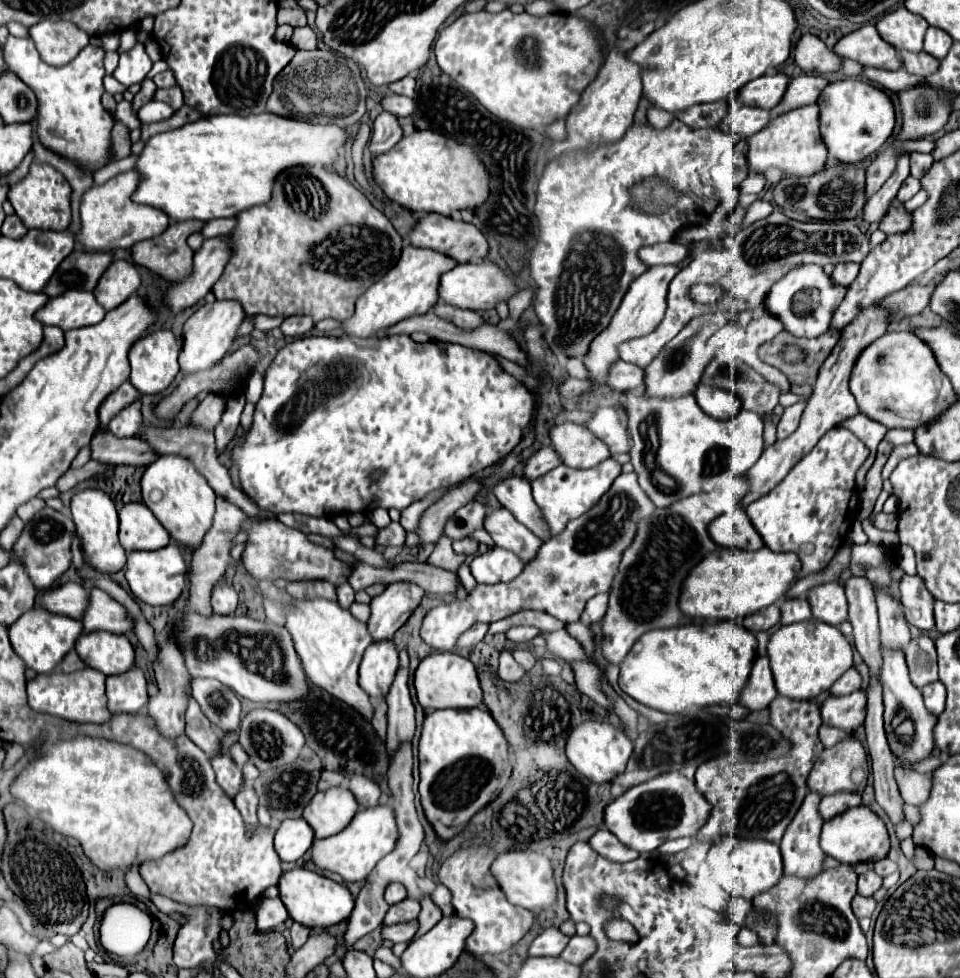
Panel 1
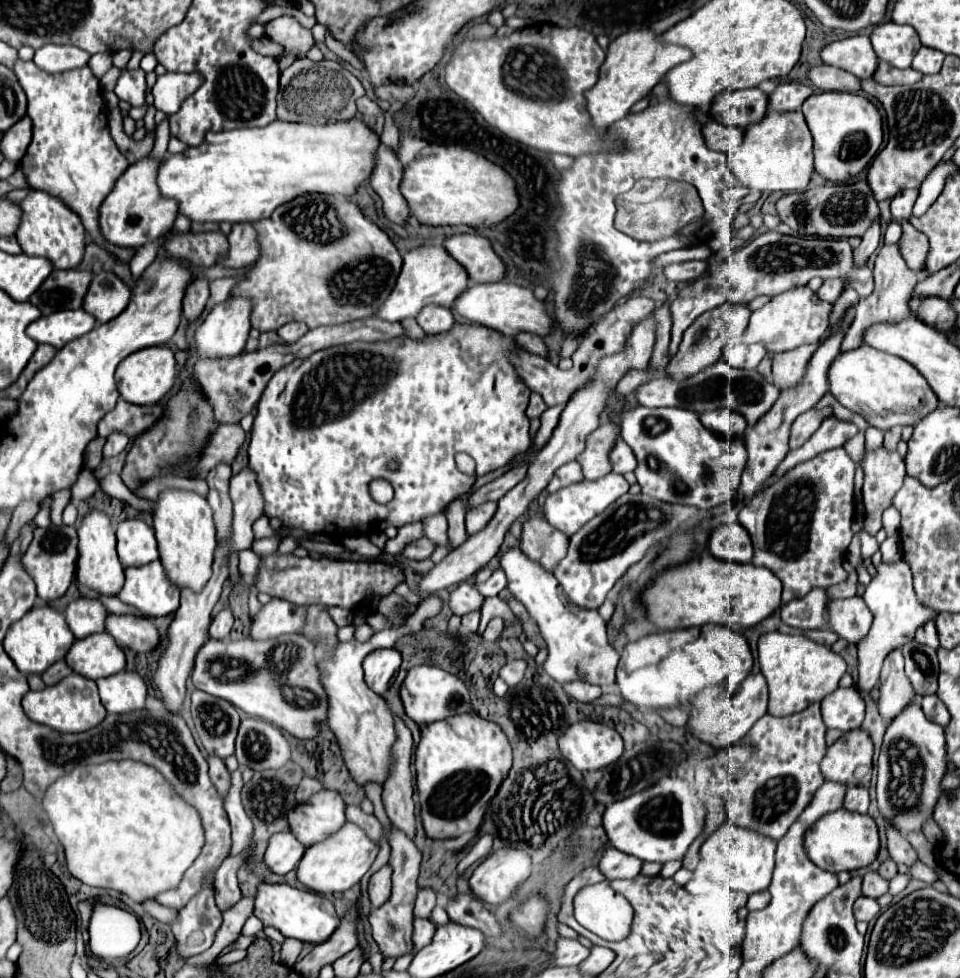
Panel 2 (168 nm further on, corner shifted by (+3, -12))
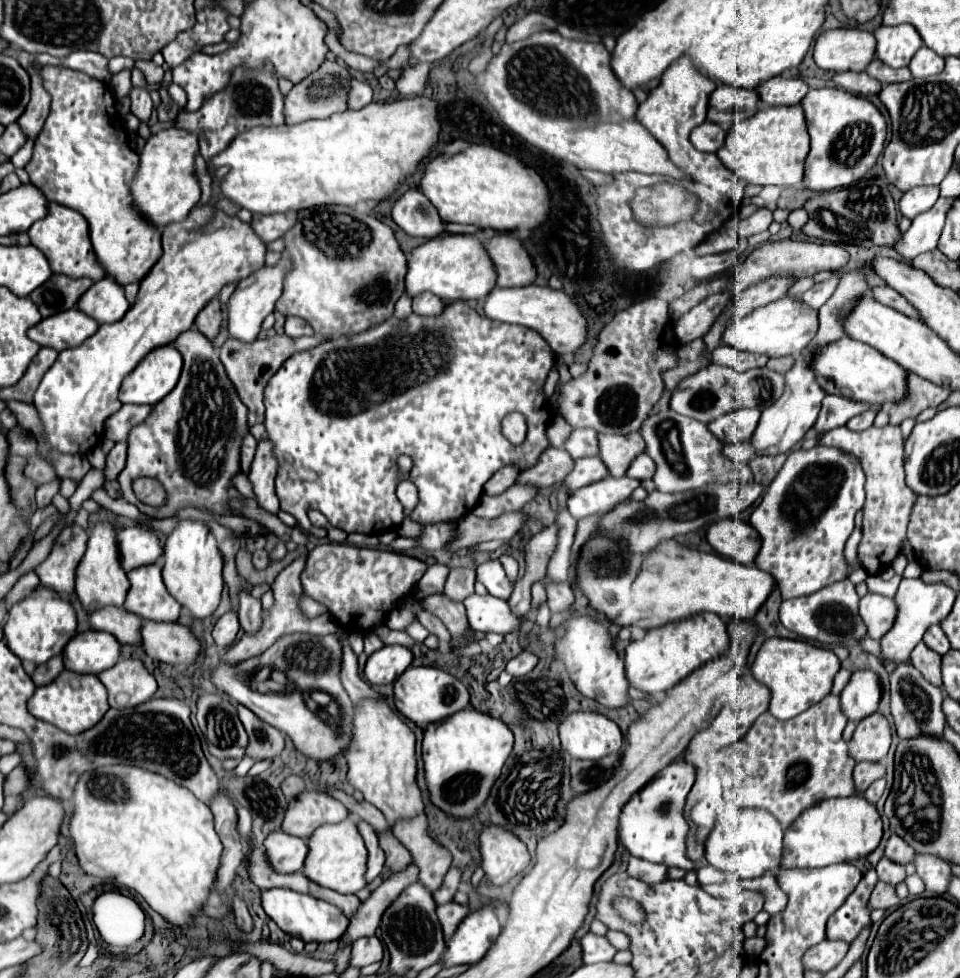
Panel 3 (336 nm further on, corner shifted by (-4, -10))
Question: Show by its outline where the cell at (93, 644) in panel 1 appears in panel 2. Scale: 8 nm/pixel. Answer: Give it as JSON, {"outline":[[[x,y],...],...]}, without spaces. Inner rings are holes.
{"outline":[[[107,632],[75,640],[71,652],[67,652],[67,664],[75,674],[91,680],[113,676],[127,666],[123,650]]]}

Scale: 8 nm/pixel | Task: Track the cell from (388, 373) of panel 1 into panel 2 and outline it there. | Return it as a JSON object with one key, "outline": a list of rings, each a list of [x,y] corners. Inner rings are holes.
{"outline":[[[457,324],[455,332],[427,336],[419,342],[415,342],[407,336],[403,336],[403,340],[389,340],[389,344],[351,342],[345,346],[333,346],[333,348],[313,352],[309,358],[299,358],[299,360],[293,360],[291,364],[283,366],[279,372],[273,374],[273,378],[269,380],[269,384],[259,400],[255,422],[251,428],[253,434],[251,434],[249,450],[247,450],[249,452],[249,468],[257,474],[257,484],[261,488],[261,496],[265,502],[265,506],[263,506],[265,516],[269,520],[277,518],[283,522],[283,526],[297,528],[297,530],[303,530],[307,534],[323,534],[325,532],[329,538],[341,538],[341,536],[351,536],[351,534],[377,534],[385,526],[399,528],[403,524],[419,522],[421,518],[437,514],[439,510],[447,508],[447,504],[453,502],[455,498],[459,498],[463,492],[467,492],[479,476],[485,476],[487,472],[493,472],[493,470],[509,464],[517,454],[525,454],[531,446],[529,420],[525,416],[531,390],[527,390],[523,380],[517,378],[517,374],[513,372],[513,368],[507,360],[507,350],[511,350],[515,346],[517,344],[513,342],[511,336],[501,336],[501,334],[493,332],[491,328]],[[459,452],[467,452],[477,462],[473,476],[467,476],[457,468],[455,454],[459,454]],[[389,462],[397,462],[399,466],[395,470],[391,470]],[[373,478],[385,478],[393,486],[395,496],[389,504],[375,504],[371,500],[367,486]]]}

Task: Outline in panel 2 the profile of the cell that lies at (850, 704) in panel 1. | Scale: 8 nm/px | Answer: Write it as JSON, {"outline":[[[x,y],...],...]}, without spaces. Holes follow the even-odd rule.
{"outline":[[[837,688],[821,702],[821,714],[827,728],[851,732],[861,728],[865,718],[865,702],[855,688]]]}

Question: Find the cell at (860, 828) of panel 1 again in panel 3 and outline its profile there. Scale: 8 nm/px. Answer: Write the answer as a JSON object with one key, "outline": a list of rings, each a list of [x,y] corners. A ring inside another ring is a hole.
{"outline":[[[864,796],[830,798],[804,810],[802,816],[784,830],[784,850],[780,868],[824,868],[838,862],[868,856],[882,838],[882,820],[874,804]]]}

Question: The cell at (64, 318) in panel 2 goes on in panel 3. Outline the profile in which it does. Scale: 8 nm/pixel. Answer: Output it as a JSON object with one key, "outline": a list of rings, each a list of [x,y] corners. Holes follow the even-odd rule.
{"outline":[[[70,308],[62,314],[54,314],[28,330],[28,338],[40,346],[54,348],[62,352],[66,348],[80,346],[98,330],[98,322],[80,312],[78,308]]]}

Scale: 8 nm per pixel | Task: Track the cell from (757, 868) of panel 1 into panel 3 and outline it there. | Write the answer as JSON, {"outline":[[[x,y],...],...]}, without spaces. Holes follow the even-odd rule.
{"outline":[[[716,753],[709,756],[709,770],[702,779],[706,779],[706,798],[712,800],[716,808],[714,828],[704,844],[704,858],[714,868],[734,874],[738,878],[758,878],[768,870],[776,870],[782,856],[782,826],[768,810],[754,810],[754,808],[740,808],[734,800],[724,798],[724,788],[718,776],[718,768],[710,762]]]}

